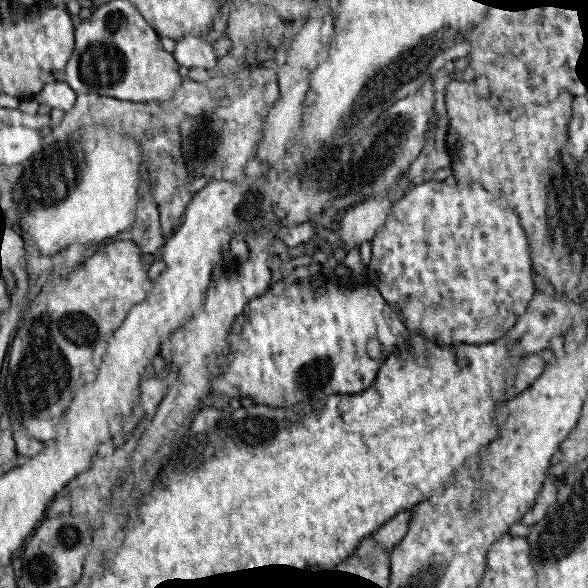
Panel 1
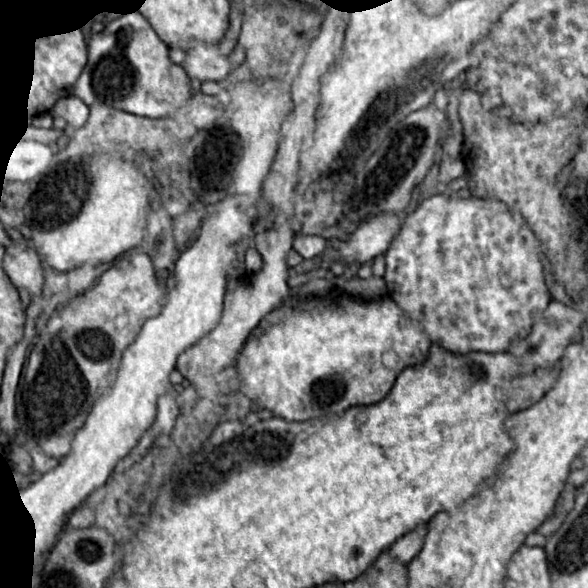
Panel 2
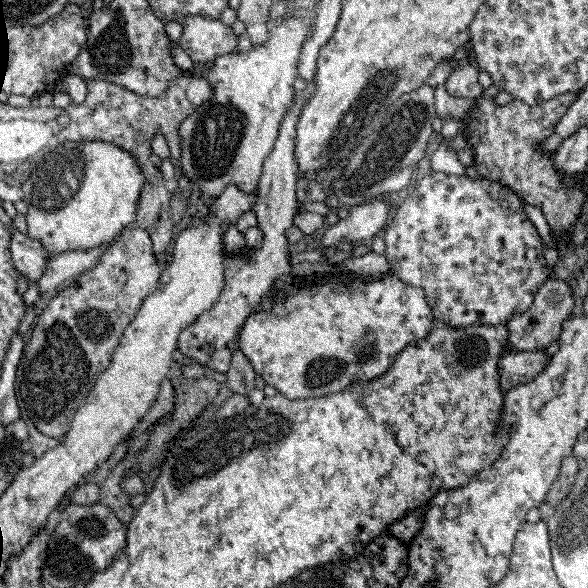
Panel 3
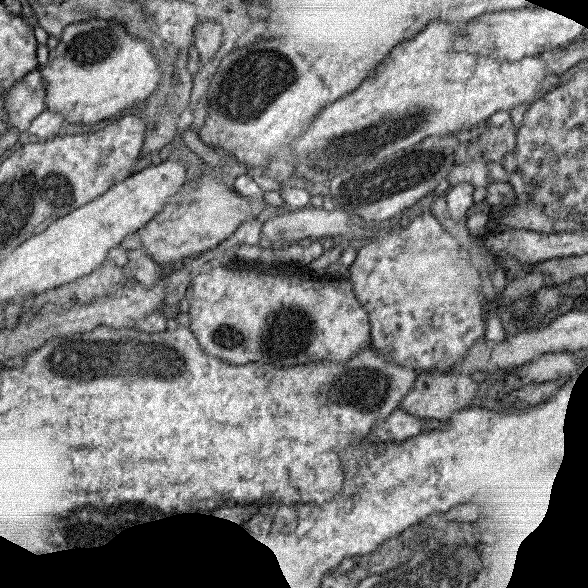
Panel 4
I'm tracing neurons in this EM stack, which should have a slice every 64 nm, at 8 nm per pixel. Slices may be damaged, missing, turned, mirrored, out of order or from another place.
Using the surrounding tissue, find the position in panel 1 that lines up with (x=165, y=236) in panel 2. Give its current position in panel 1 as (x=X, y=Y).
(x=150, y=222)

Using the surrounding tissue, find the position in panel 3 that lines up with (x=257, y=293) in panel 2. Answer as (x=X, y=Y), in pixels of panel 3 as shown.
(x=258, y=270)

